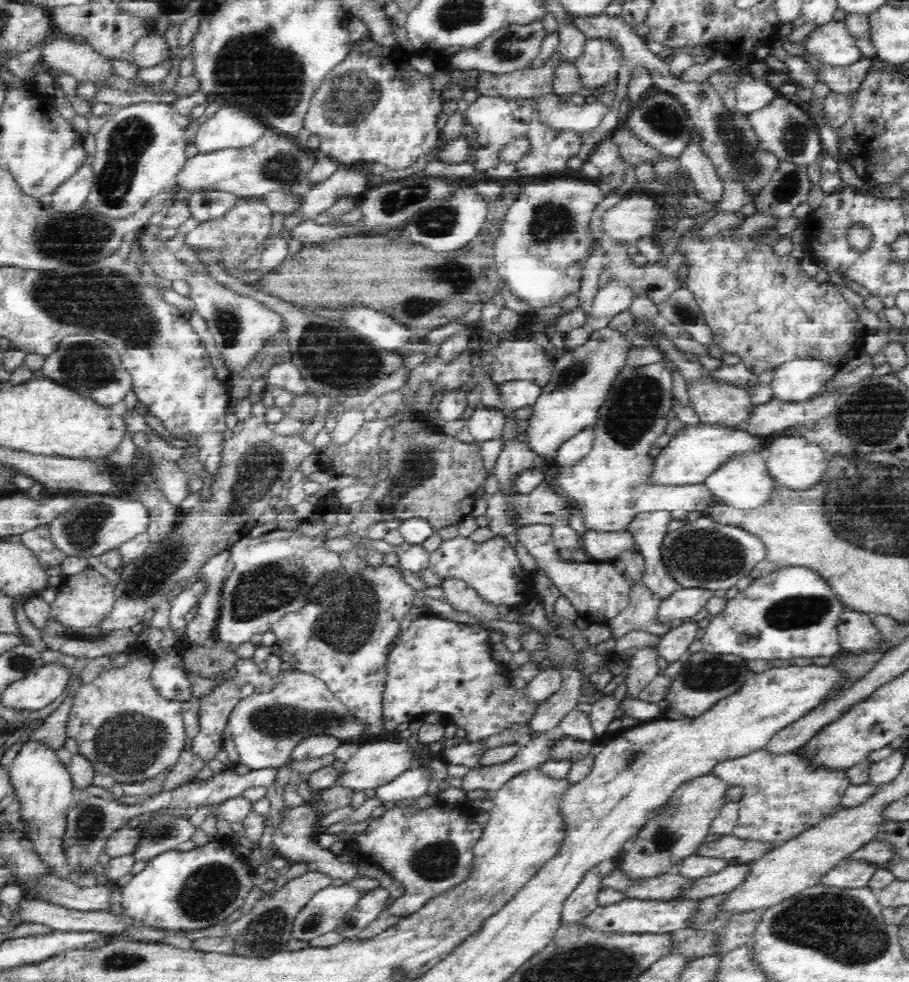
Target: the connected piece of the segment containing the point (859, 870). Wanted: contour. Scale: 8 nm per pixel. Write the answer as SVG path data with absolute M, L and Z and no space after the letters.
M838 861L819 877L818 886L837 888L863 888L877 866L856 861Z

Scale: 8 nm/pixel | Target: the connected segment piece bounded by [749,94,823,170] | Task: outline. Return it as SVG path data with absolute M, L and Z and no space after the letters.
M779 94L770 105L750 113L749 117L755 126L761 145L770 149L786 165L807 170L818 160L820 152L823 151L812 119L797 106L793 99Z

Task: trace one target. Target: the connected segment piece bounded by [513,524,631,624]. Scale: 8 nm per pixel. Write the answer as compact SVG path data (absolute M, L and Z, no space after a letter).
M526 525L518 529L513 538L520 539L529 553L544 568L551 580L557 585L560 594L574 606L580 618L588 624L607 623L610 618L620 614L630 598L631 583L619 567L606 561L579 559L566 563L557 558L550 525Z

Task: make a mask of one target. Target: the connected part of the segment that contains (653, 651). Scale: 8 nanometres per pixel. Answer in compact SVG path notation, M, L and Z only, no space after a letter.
M656 647L640 649L630 658L629 668L627 668L625 676L626 692L624 692L621 704L631 703L640 698L642 690L658 674L657 663L659 661L661 661L661 657Z

